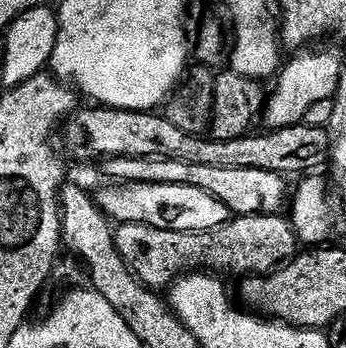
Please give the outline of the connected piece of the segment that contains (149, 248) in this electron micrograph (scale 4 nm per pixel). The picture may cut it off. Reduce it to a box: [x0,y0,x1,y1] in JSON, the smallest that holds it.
[113,213,299,289]

